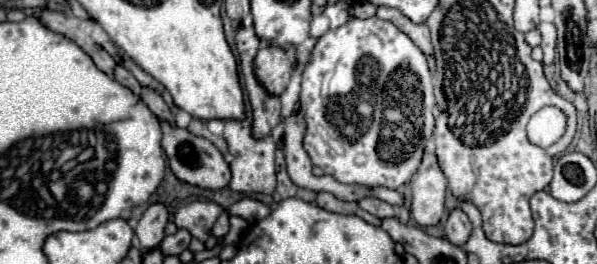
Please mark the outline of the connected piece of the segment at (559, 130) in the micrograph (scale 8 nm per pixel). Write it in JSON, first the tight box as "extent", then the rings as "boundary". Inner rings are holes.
{"extent":[527,108,567,146],"boundary":[[[541,108],[527,124],[527,136],[537,146],[551,146],[565,134],[567,118],[559,108]]]}

